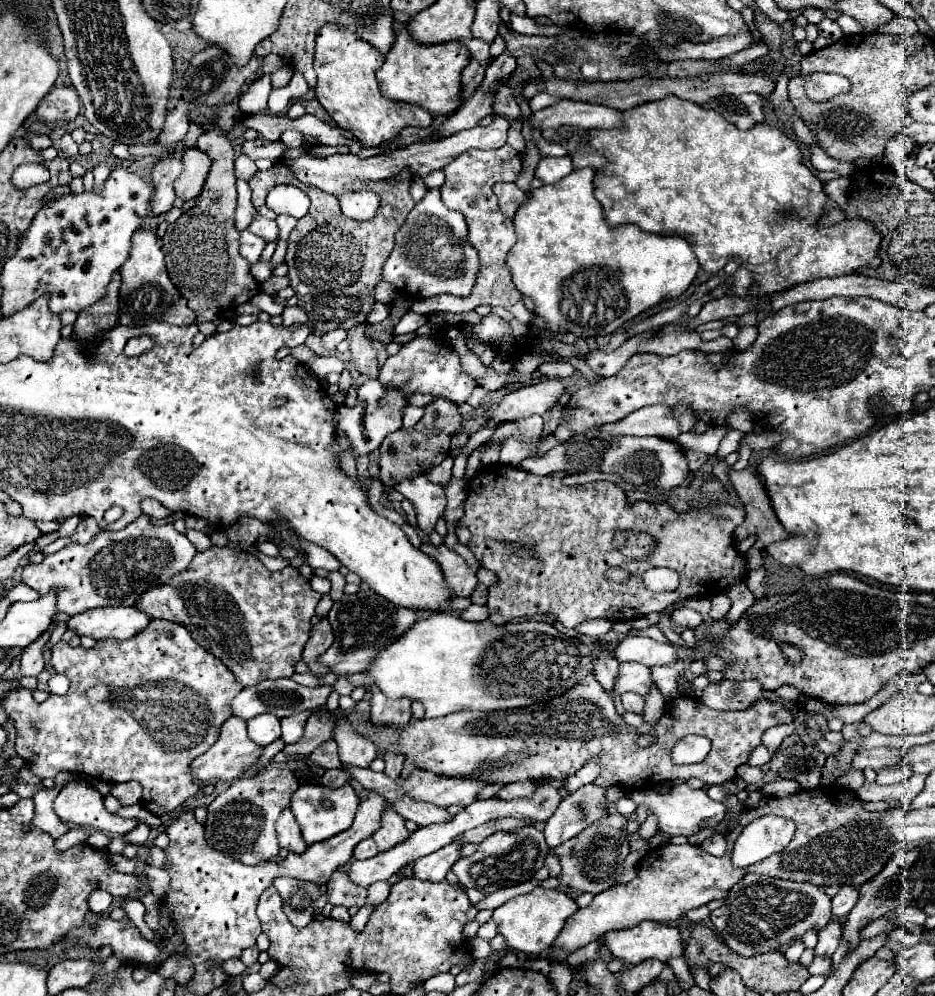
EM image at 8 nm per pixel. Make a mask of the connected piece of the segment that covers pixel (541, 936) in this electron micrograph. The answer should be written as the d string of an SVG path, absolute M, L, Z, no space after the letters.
M535 888L529 894L511 898L509 902L505 902L503 906L499 906L493 912L493 920L497 924L499 934L505 938L509 948L515 948L519 952L525 954L545 954L549 950L549 946L553 944L553 940L557 938L559 930L563 928L565 920L577 912L577 902L561 892L561 890L545 890L545 888Z

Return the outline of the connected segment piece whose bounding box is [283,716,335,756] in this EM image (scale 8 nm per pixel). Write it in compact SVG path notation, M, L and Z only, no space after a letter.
M309 716L307 724L305 724L305 732L303 732L303 738L299 742L293 742L293 744L287 744L283 748L285 754L305 754L309 756L319 744L327 742L333 738L333 728L335 724L333 722L321 722L317 716Z

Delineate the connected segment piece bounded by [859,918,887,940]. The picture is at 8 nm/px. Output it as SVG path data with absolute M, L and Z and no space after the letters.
M877 918L877 920L873 920L873 922L869 922L863 930L861 930L861 940L865 940L865 938L873 938L873 936L877 936L877 934L881 934L883 930L887 928L887 920L885 918Z

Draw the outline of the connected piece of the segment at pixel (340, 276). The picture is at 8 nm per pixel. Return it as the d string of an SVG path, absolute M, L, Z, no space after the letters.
M275 162L275 166L267 172L257 172L251 180L249 180L249 186L251 186L253 205L256 210L267 218L274 219L276 215L273 211L267 209L265 206L265 199L267 192L271 190L271 186L275 184L295 184L299 186L309 198L311 198L311 208L307 212L307 216L303 216L297 226L291 230L289 238L287 238L287 256L285 256L285 264L289 266L289 280L291 280L291 288L295 290L297 298L299 298L299 306L307 312L309 316L309 322L313 324L315 332L317 334L325 334L325 332L331 332L331 330L337 330L337 328L343 328L343 330L349 330L357 324L363 324L367 320L367 314L371 312L371 306L375 304L375 298L373 298L373 288L381 282L381 266L383 262L387 260L391 248L393 248L393 240L395 240L395 232L397 228L401 228L401 224L405 222L407 214L413 210L415 206L415 200L411 198L409 194L409 182L413 178L413 172L401 172L397 174L397 182L395 184L389 184L385 180L379 182L379 186L375 182L368 182L363 184L360 181L355 181L352 184L346 186L348 190L360 191L360 190L375 190L381 198L381 204L379 204L379 212L375 214L375 218L367 220L367 222L361 222L361 220L353 220L353 218L347 218L341 208L339 208L339 200L331 194L325 194L323 190L315 188L315 186L305 186L301 184L293 172L289 172L289 168L285 168L285 162Z

